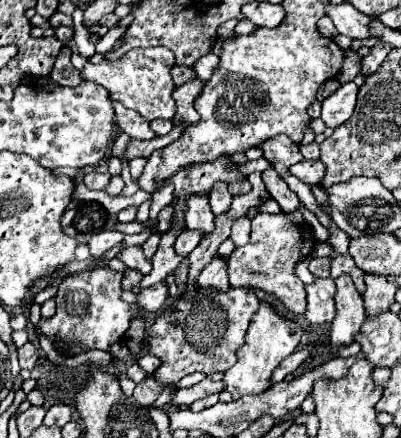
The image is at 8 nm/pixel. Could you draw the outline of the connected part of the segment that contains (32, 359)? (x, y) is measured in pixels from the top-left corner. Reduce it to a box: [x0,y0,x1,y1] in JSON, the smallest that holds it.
[18,342,40,368]

